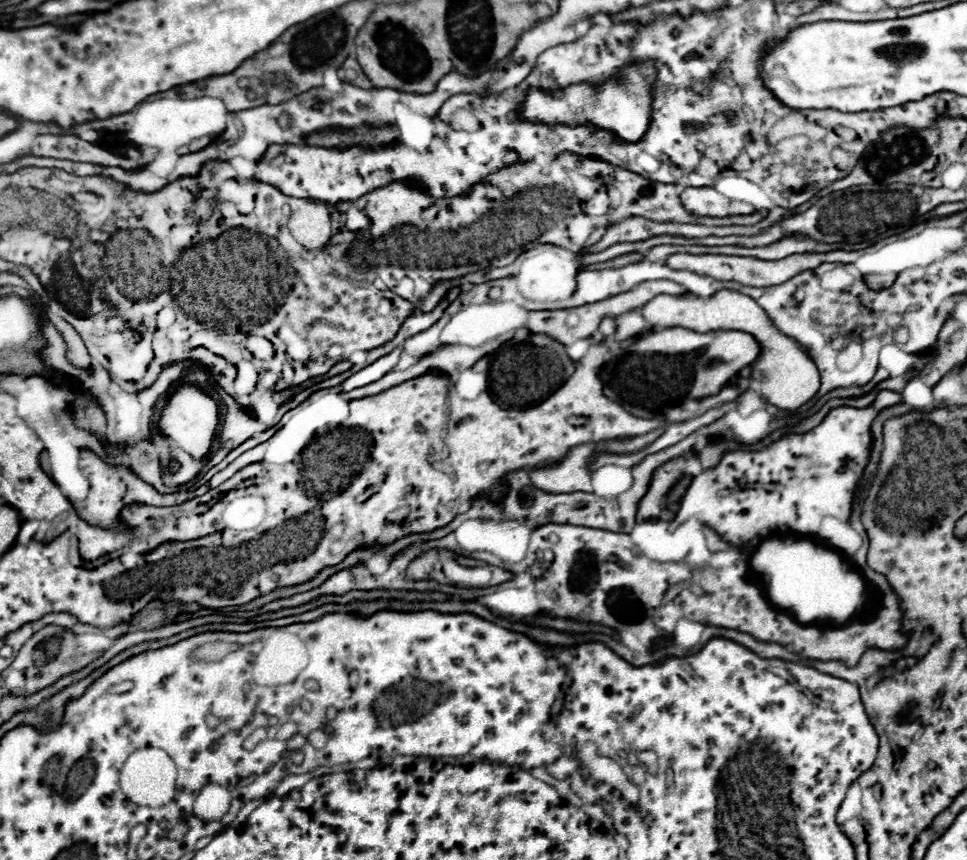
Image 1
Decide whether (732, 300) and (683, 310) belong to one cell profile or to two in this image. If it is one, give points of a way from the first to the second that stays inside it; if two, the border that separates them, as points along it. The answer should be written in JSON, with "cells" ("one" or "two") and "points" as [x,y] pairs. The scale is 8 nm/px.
{"cells":"one","points":[[706,308]]}

